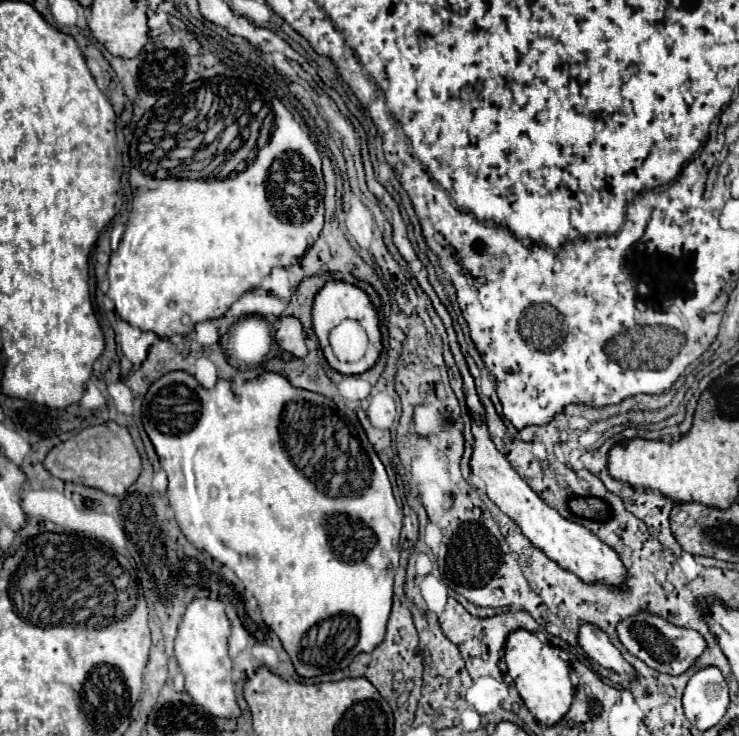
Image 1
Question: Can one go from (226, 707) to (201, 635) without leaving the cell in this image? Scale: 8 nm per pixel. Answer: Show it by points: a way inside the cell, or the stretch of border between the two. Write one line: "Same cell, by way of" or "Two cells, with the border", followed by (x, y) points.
Same cell, by way of (221, 708)

